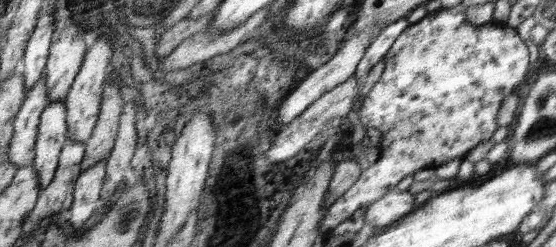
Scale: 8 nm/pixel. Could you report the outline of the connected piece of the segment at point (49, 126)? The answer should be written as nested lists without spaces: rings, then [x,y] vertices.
[[[64,100],[50,102],[42,111],[35,144],[34,166],[41,172],[41,189],[53,182],[60,167],[61,152],[69,138]]]

